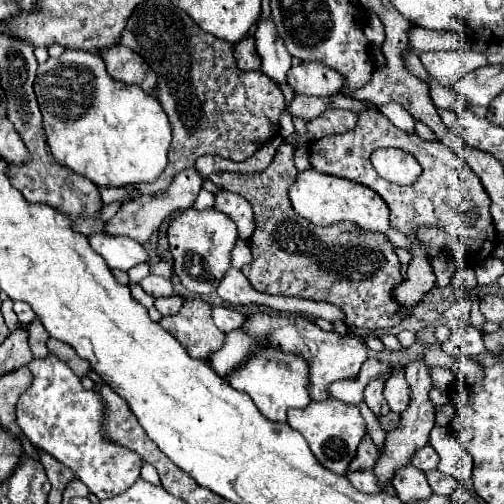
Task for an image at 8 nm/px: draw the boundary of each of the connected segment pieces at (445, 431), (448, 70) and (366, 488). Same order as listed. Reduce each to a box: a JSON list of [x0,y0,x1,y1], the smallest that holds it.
[[430,427,474,485],[418,49,486,87],[346,471,382,493]]

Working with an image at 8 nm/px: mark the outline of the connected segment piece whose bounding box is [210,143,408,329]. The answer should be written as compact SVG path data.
M282 143L276 151L270 167L262 173L254 175L242 175L242 173L212 173L210 181L218 185L220 189L228 189L232 193L242 195L254 209L256 215L256 231L250 237L250 249L254 255L254 263L250 265L250 271L242 271L252 287L262 293L270 295L294 295L302 299L314 299L314 301L328 301L344 311L346 323L350 327L364 327L364 329L388 329L398 325L406 315L408 309L402 307L394 299L394 289L398 283L402 283L400 275L400 261L394 253L392 243L382 233L370 233L360 231L352 223L336 223L330 227L316 227L310 221L304 221L296 211L292 209L292 203L288 199L288 191L292 183L296 183L296 167L294 167L294 147L290 143Z

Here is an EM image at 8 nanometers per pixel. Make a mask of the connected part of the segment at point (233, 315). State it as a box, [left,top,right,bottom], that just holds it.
[212,307,244,331]

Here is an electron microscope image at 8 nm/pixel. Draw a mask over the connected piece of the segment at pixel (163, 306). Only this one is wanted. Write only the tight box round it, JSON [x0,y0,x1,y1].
[154,295,182,315]

